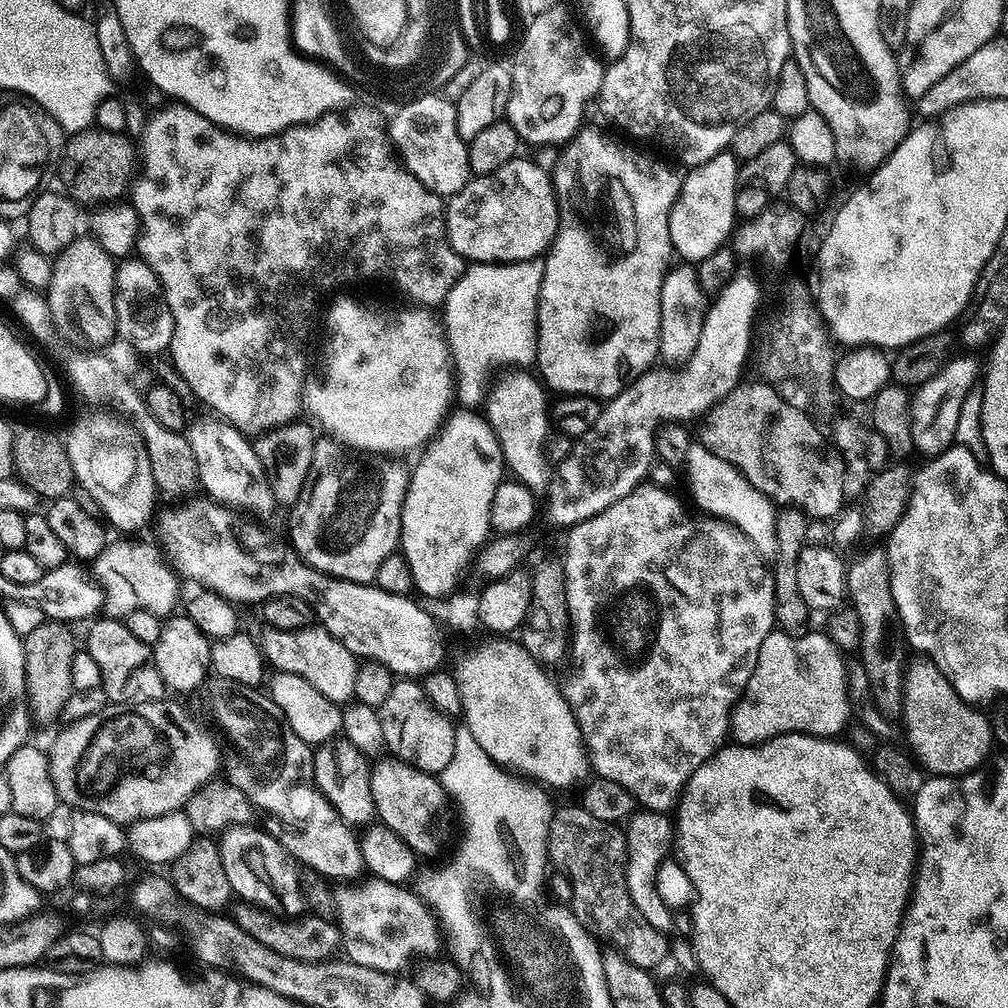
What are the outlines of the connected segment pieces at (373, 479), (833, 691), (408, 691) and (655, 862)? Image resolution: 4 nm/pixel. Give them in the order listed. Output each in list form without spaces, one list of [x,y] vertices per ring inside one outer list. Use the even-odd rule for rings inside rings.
[[[317,439],[314,458],[310,462],[310,474],[306,474],[306,486],[302,486],[302,494],[298,494],[298,498],[290,506],[290,548],[304,563],[318,572],[339,580],[371,584],[378,574],[378,566],[382,566],[382,561],[390,558],[400,547],[402,506],[410,472],[399,461],[390,458],[376,458],[373,459],[376,460],[373,464],[359,468],[354,461],[344,460],[343,451],[336,451],[340,450],[331,439]]]
[[[773,630],[762,642],[754,674],[750,674],[750,682],[746,682],[744,693],[732,707],[730,736],[735,743],[761,744],[788,732],[805,732],[811,736],[836,738],[847,726],[848,719],[854,716],[854,701],[849,695],[849,665],[844,664],[845,653],[841,652],[840,647],[823,631],[808,631],[793,634]]]
[[[412,678],[397,679],[386,697],[386,702],[382,702],[378,711],[385,734],[385,749],[395,759],[433,774],[450,766],[457,725],[431,704],[430,698],[424,693],[423,683]]]
[[[640,810],[630,816],[625,836],[627,838],[627,890],[650,926],[662,933],[671,933],[672,912],[666,901],[660,897],[660,888],[656,885],[656,875],[660,872],[660,863],[668,856],[668,848],[674,844],[674,824],[663,812]]]

